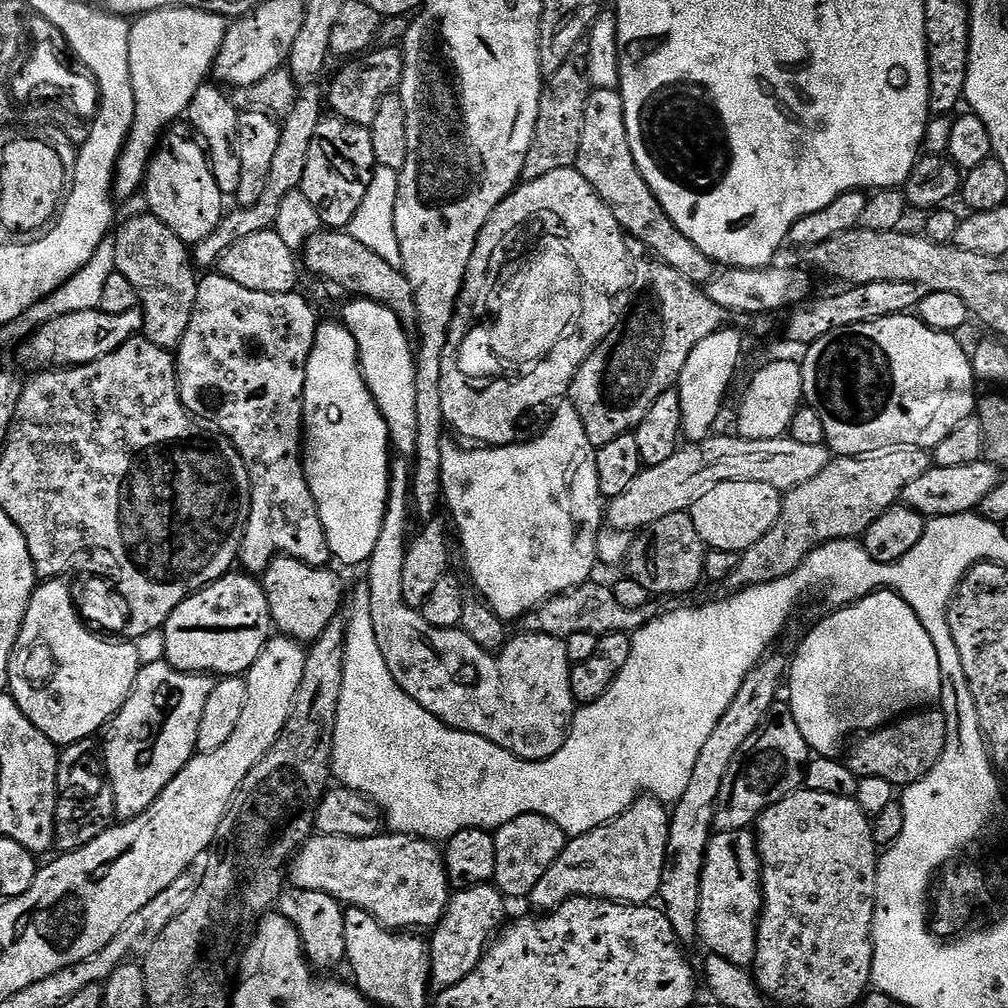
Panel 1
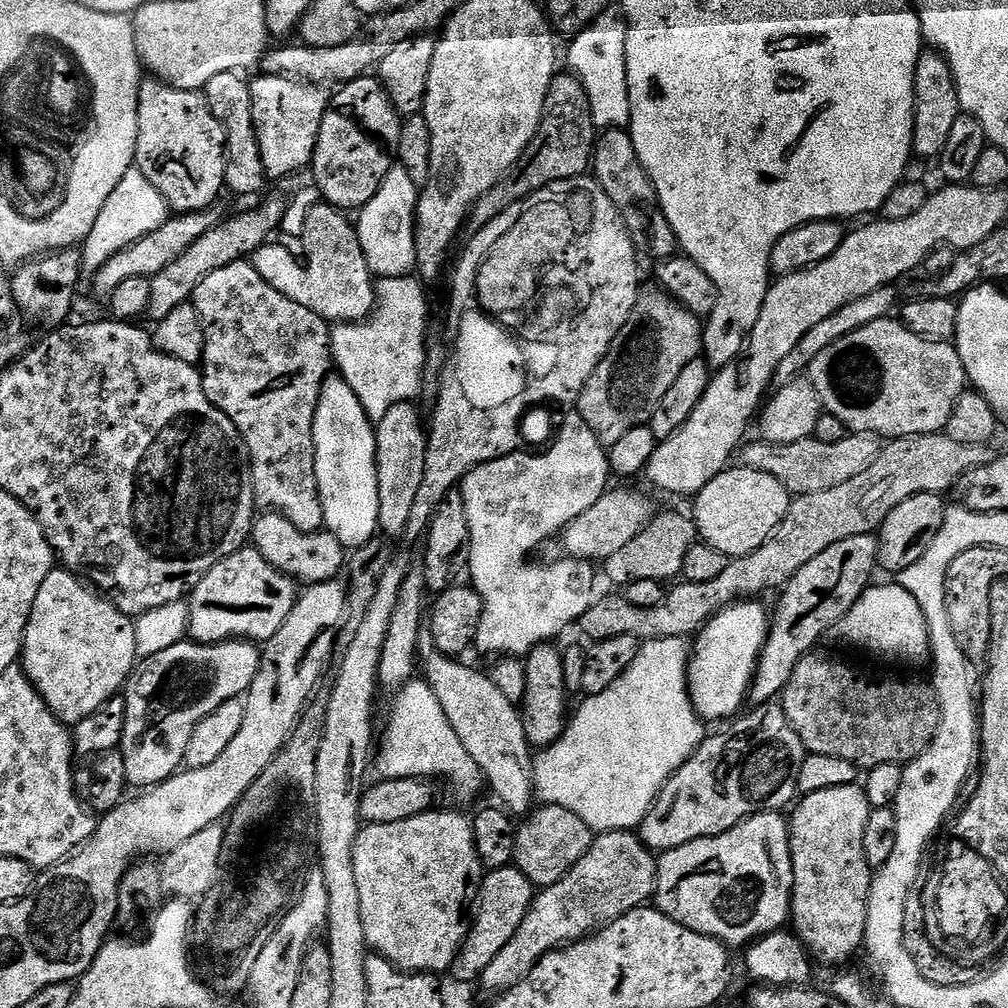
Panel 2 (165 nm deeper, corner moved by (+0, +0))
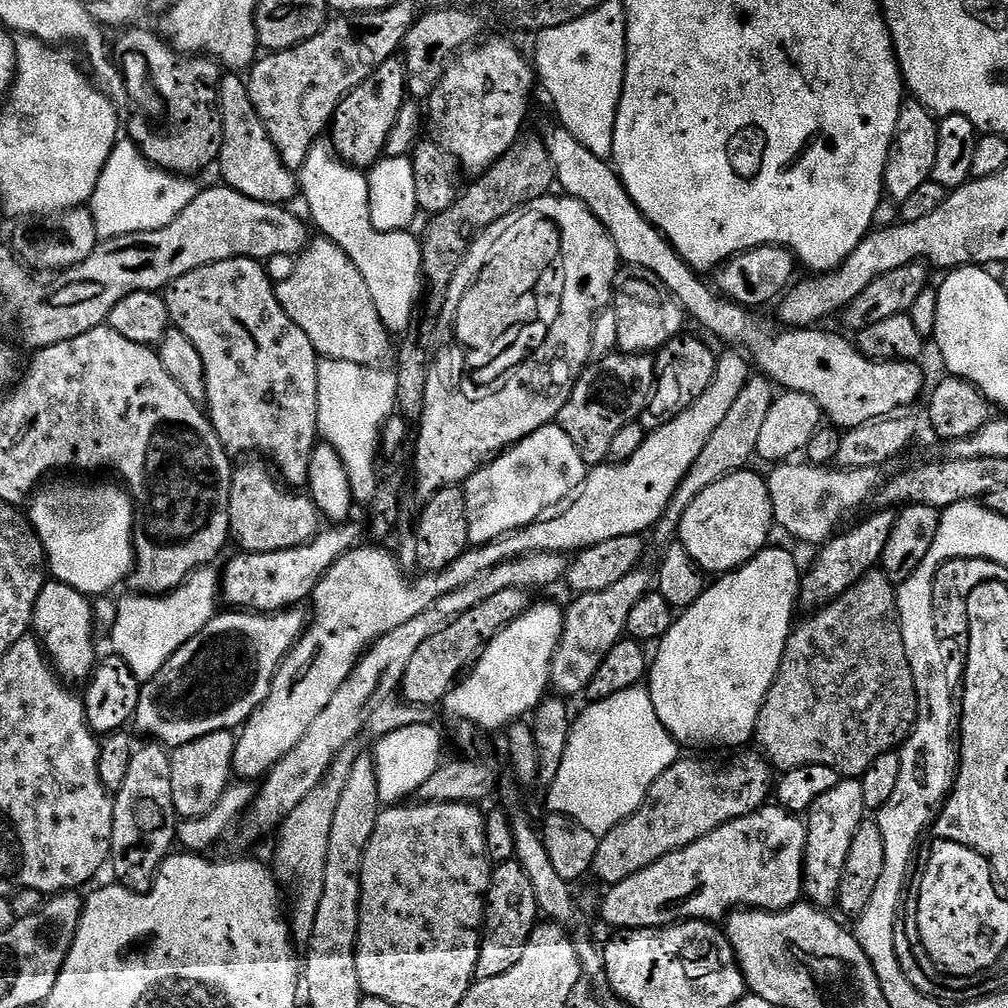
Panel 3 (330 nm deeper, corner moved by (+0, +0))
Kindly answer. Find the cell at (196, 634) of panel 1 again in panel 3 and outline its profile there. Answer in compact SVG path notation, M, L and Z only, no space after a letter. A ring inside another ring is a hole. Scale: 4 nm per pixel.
M340 522L325 527L314 539L297 548L277 552L241 551L225 568L222 568L222 596L228 599L233 609L254 612L278 612L285 608L300 606L311 597L318 582L351 548L361 543L360 535L366 532L365 525Z

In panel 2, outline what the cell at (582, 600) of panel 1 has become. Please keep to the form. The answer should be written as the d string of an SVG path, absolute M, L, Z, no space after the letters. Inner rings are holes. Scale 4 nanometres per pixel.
M947 434L893 439L881 447L878 458L870 462L870 467L850 478L850 482L842 482L842 486L834 486L834 490L822 490L822 494L795 497L786 518L770 539L750 554L729 559L726 570L722 570L718 578L697 584L677 583L672 586L677 588L669 587L665 591L661 604L649 608L630 606L620 594L608 596L605 600L597 599L586 614L582 614L578 628L592 642L618 638L622 634L630 634L642 642L695 637L724 608L760 598L763 592L775 593L783 589L790 578L806 566L806 562L818 558L818 554L834 546L834 542L873 535L882 526L886 514L890 514L894 506L906 502L906 498L914 498L914 494L923 492L947 493L965 474L991 462L994 458L992 450L986 444L954 442Z

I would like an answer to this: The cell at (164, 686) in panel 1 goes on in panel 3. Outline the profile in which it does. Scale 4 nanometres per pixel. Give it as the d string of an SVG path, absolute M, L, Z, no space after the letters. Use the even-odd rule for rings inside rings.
M293 606L278 612L227 610L214 615L200 633L190 638L152 678L142 684L134 728L144 738L151 738L175 750L206 734L236 730L247 724L254 710L260 708L270 694L280 663L304 635L304 629L310 623L304 610Z

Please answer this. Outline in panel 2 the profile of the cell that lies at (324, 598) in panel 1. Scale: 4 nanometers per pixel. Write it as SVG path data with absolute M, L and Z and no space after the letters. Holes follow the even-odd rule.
M271 510L260 515L252 522L251 547L257 548L262 558L266 558L266 562L270 562L270 566L277 568L284 576L301 585L311 586L335 580L345 571L346 549L331 532L303 532L294 526L294 522Z

